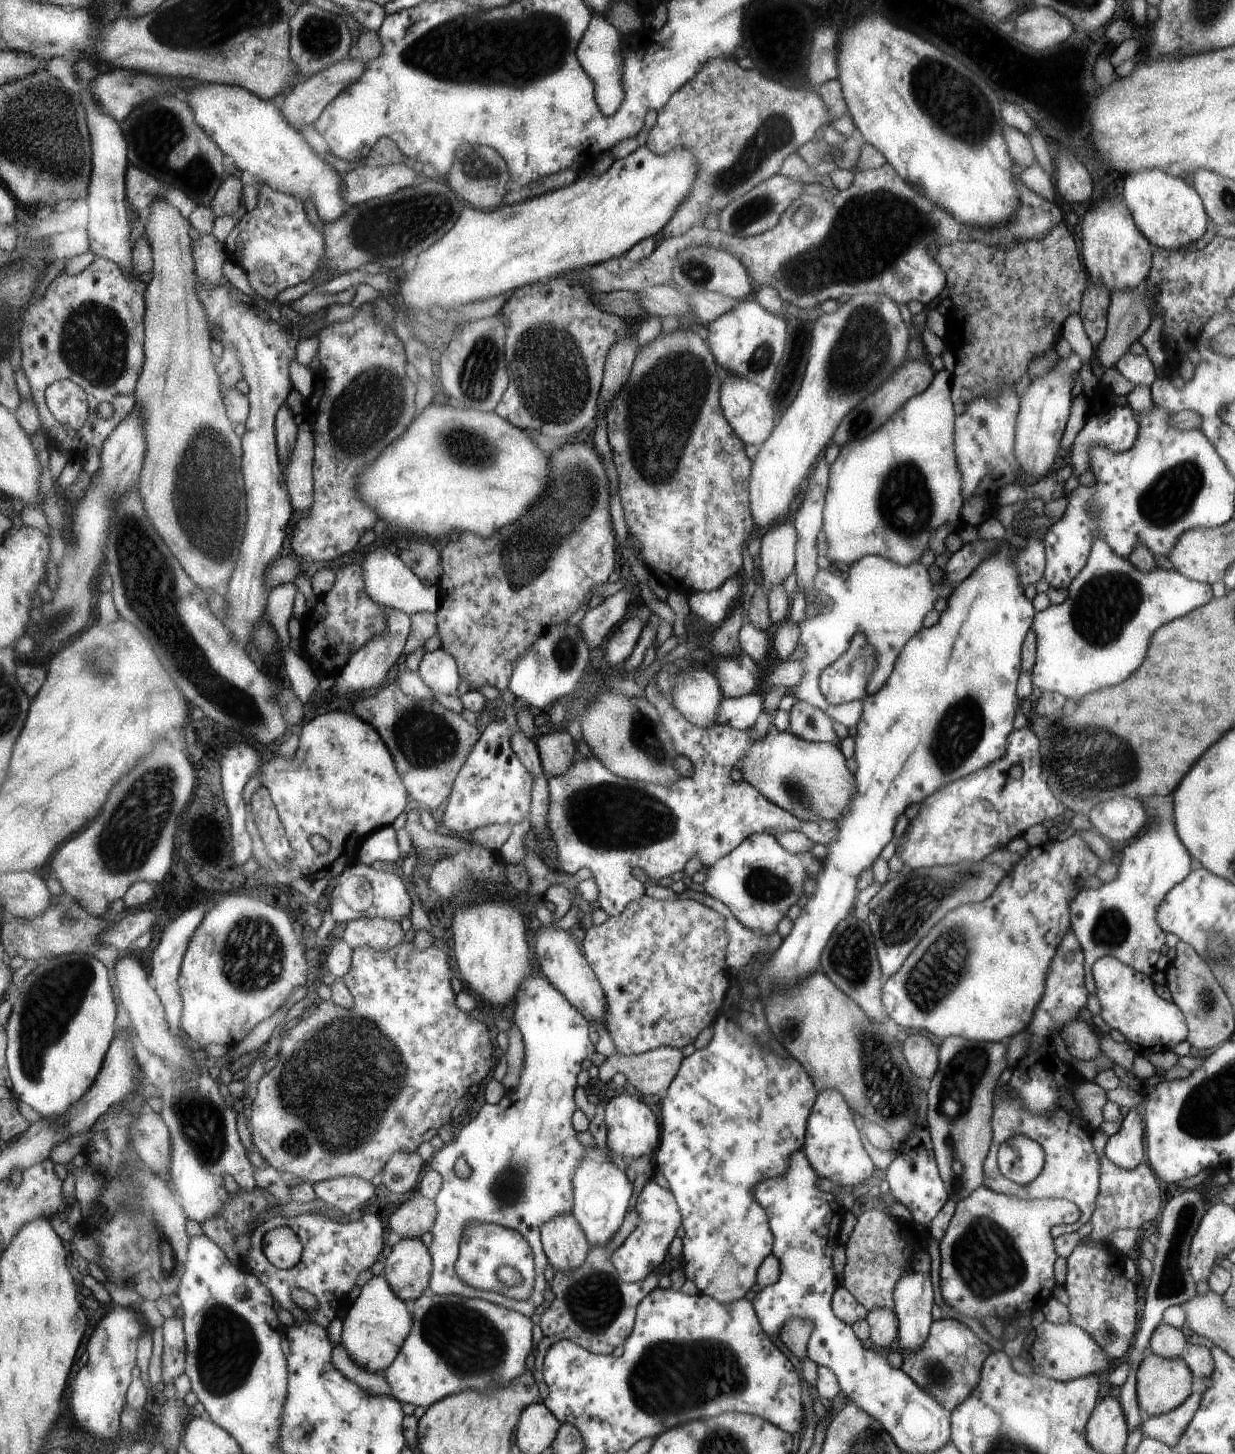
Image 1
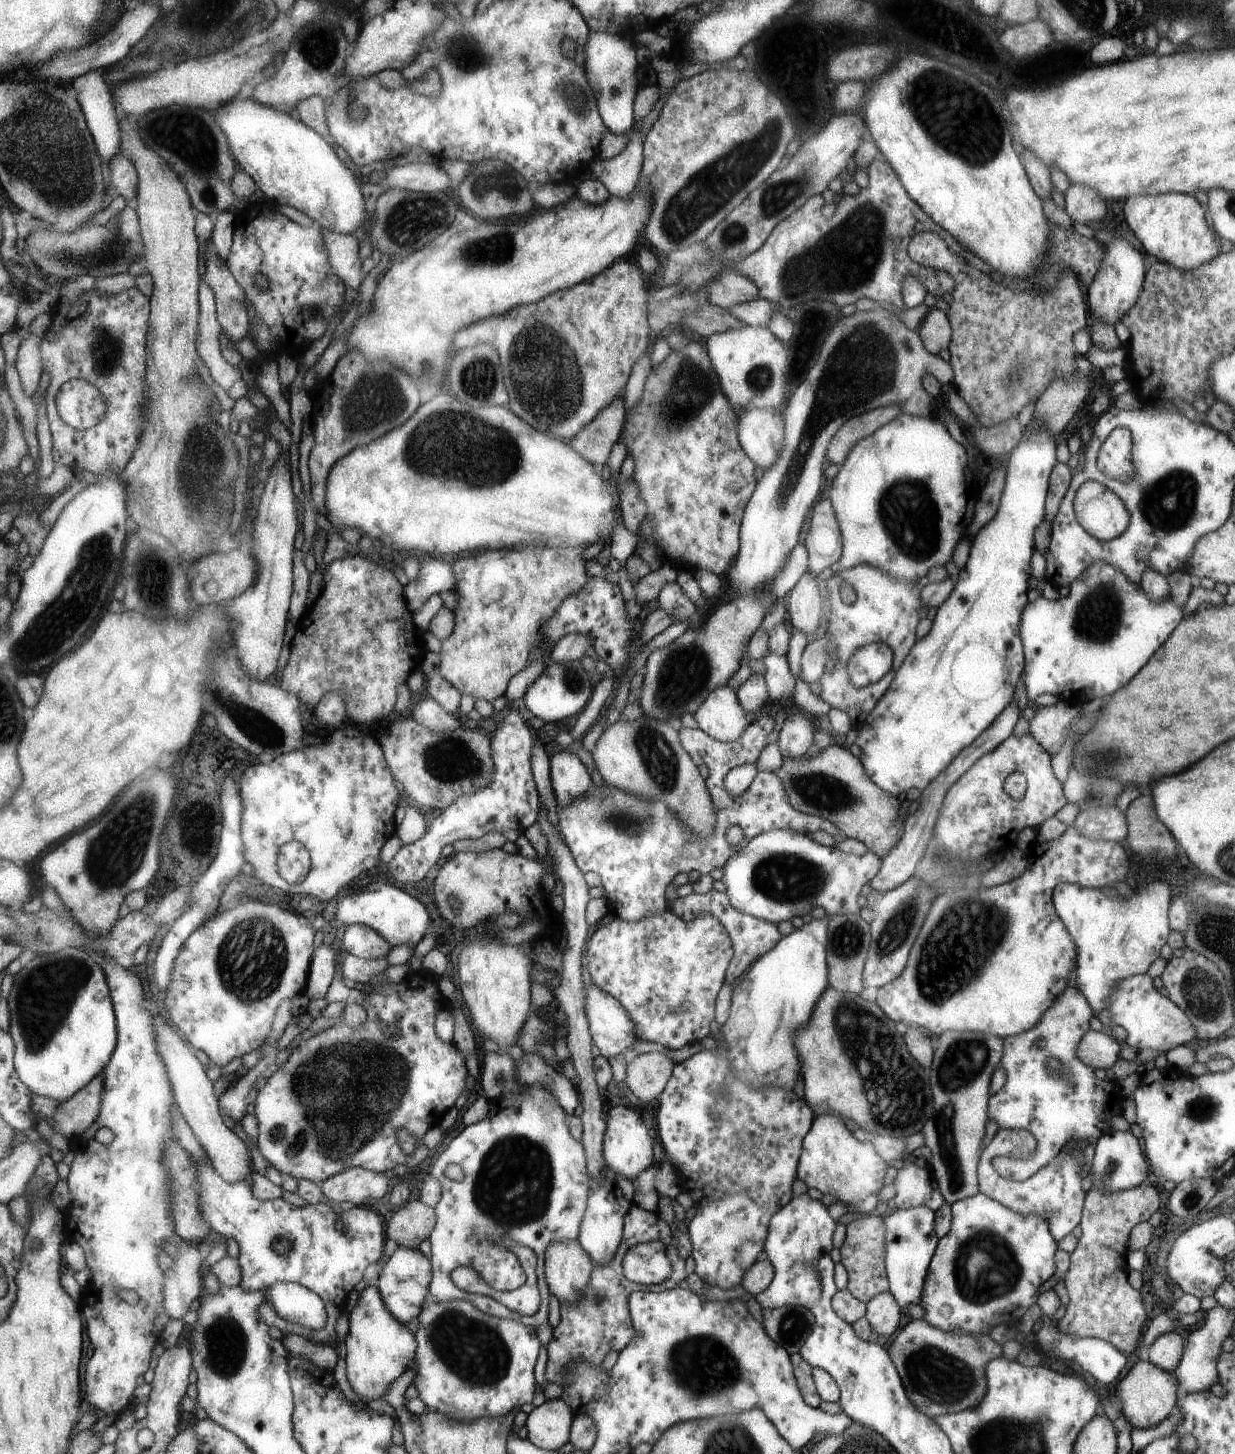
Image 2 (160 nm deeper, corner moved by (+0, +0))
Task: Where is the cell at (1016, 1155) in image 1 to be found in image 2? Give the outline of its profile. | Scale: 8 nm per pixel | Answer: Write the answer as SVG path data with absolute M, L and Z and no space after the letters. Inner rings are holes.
M1072 982L1065 984L1065 989L1053 998L1052 1006L1041 1014L1041 1019L1025 1033L1018 1033L1012 1037L1005 1037L1004 1057L1001 1058L1001 1068L1005 1070L1005 1084L999 1088L995 1094L989 1096L988 1116L989 1120L994 1120L1000 1128L1022 1129L1031 1132L1036 1139L1035 1152L1029 1158L1007 1158L1004 1156L994 1157L991 1161L995 1172L1008 1181L1023 1181L1035 1177L1038 1169L1047 1162L1052 1161L1068 1140L1081 1140L1082 1144L1096 1142L1103 1134L1110 1134L1113 1131L1109 1126L1109 1120L1120 1114L1119 1103L1123 1098L1119 1097L1119 1088L1110 1078L1098 1080L1094 1070L1085 1066L1077 1058L1077 1044L1079 1040L1089 1031L1089 1020L1091 1020L1091 1006L1085 1000L1085 996L1077 990L1077 986ZM1055 1058L1059 1062L1057 1070L1059 1074L1051 1076L1047 1072L1045 1060Z

